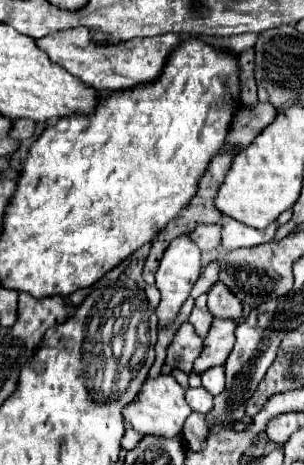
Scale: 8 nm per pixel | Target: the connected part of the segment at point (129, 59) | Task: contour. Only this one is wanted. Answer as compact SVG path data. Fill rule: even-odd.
M78 26L78 28L68 28L68 30L48 34L40 38L36 46L48 54L50 62L64 68L72 76L80 78L86 86L94 88L96 92L104 94L112 90L128 90L138 84L156 80L158 74L162 72L162 66L170 50L174 50L178 42L180 42L178 34L162 34L154 38L132 38L126 42L118 42L116 46L108 42L98 44L94 42L90 28Z

